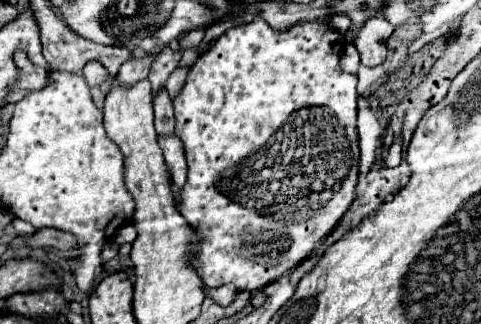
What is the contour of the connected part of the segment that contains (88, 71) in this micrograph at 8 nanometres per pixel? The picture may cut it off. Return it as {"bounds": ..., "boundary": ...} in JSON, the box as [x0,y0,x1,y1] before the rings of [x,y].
{"bounds":[82,61,108,87],"boundary":[[[88,61],[84,65],[84,71],[82,73],[84,73],[84,79],[86,79],[88,87],[98,87],[108,77],[108,71],[106,71],[106,67],[100,61]]]}

